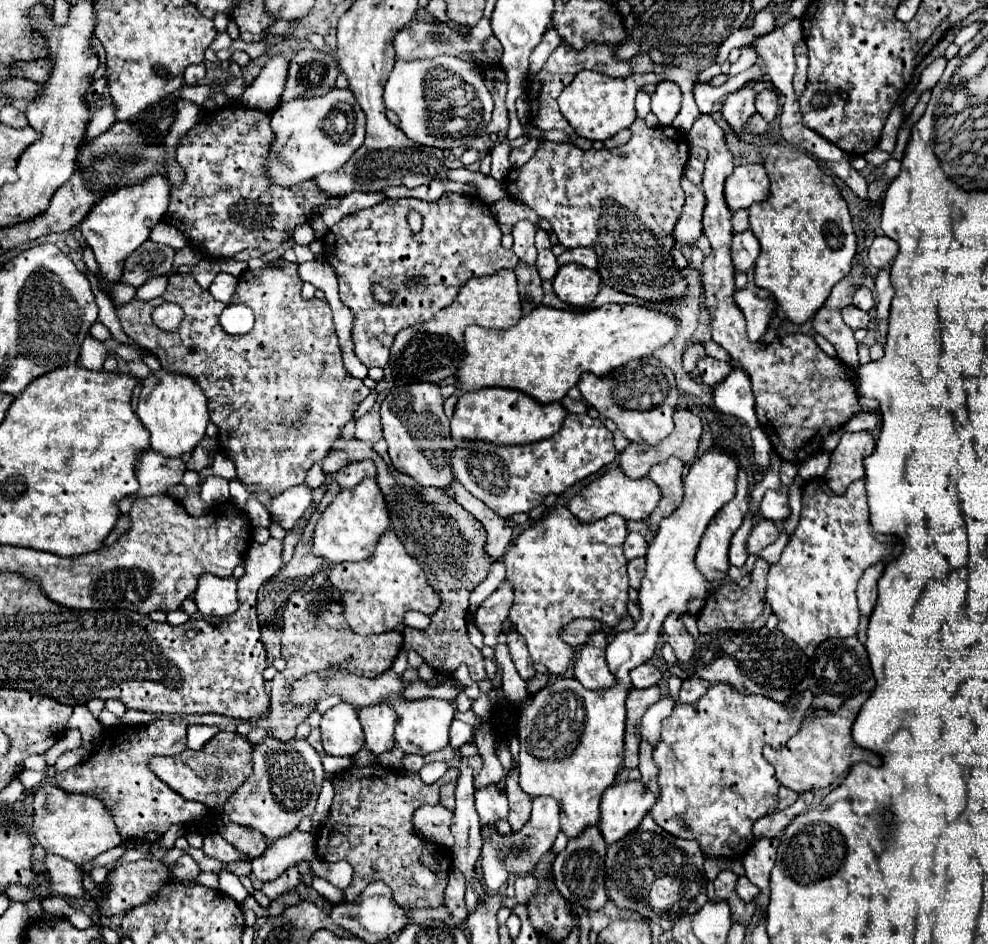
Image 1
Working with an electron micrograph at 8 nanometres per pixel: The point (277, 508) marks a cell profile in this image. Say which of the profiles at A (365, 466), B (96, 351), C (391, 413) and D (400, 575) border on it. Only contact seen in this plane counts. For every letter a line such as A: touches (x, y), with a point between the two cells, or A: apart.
A: apart
B: apart
C: apart
D: apart

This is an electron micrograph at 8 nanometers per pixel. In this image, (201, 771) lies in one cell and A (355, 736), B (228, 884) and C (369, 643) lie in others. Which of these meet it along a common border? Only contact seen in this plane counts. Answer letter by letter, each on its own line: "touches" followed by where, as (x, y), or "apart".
A: apart
B: apart
C: touches (240, 734)

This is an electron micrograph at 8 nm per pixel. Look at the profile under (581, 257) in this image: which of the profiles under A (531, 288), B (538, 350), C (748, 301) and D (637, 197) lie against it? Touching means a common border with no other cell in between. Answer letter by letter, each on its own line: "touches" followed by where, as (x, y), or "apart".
A: apart
B: apart
C: apart
D: touches (587, 246)

